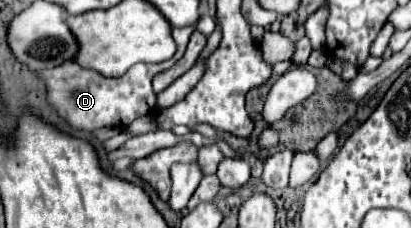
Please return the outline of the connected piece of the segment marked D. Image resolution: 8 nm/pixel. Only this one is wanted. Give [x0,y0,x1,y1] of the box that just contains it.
[38,28,194,130]

